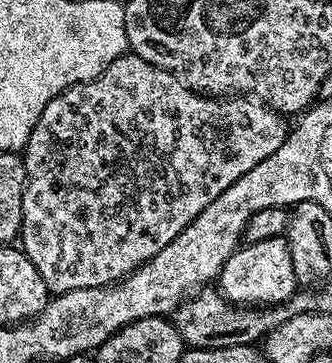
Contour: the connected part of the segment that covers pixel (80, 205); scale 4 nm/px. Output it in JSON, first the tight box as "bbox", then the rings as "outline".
{"bbox":[21,55,289,295],"outline":[[[134,55],[118,57],[109,67],[103,69],[101,75],[97,75],[92,81],[82,81],[79,85],[70,85],[62,93],[52,99],[41,111],[41,119],[37,119],[37,127],[29,135],[27,148],[22,150],[21,156],[25,163],[27,182],[25,183],[25,195],[21,203],[23,212],[23,232],[21,234],[21,248],[24,255],[31,260],[33,267],[45,279],[48,290],[55,295],[65,295],[69,291],[78,289],[102,289],[105,285],[113,285],[123,280],[128,273],[134,273],[140,265],[144,265],[157,251],[164,249],[221,191],[228,189],[241,175],[253,171],[261,159],[269,159],[277,147],[286,139],[289,125],[283,121],[276,110],[270,105],[252,99],[247,95],[224,95],[218,99],[201,93],[195,93],[184,81],[173,76],[169,71],[149,63],[145,59]]]}

